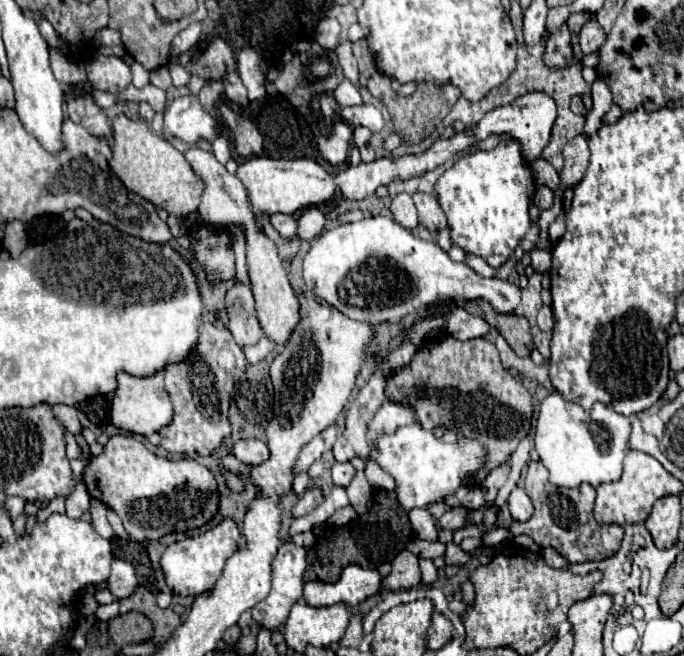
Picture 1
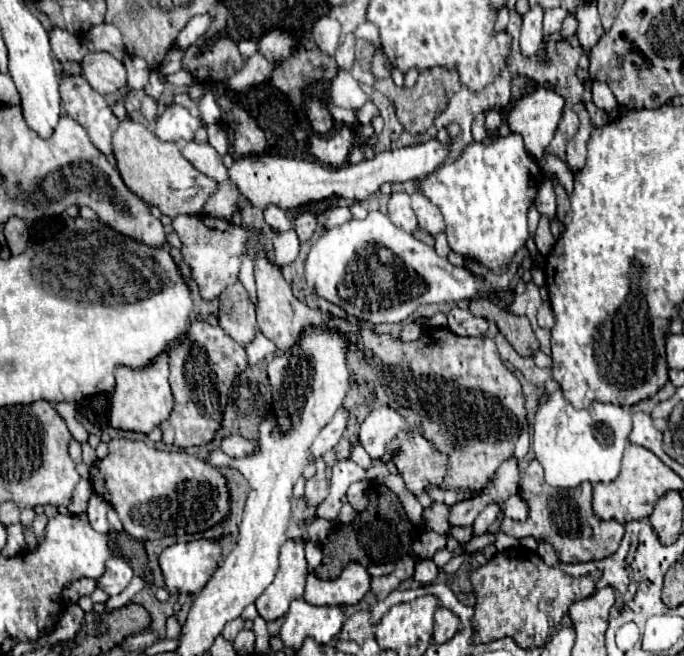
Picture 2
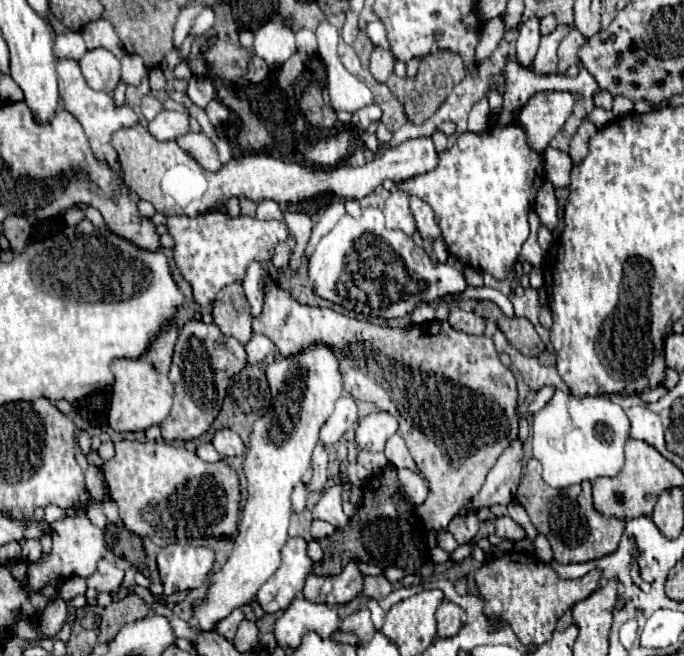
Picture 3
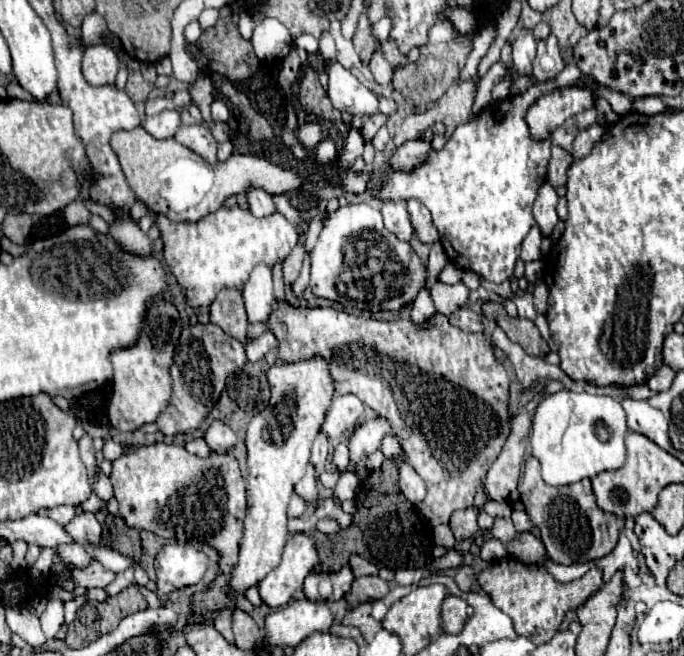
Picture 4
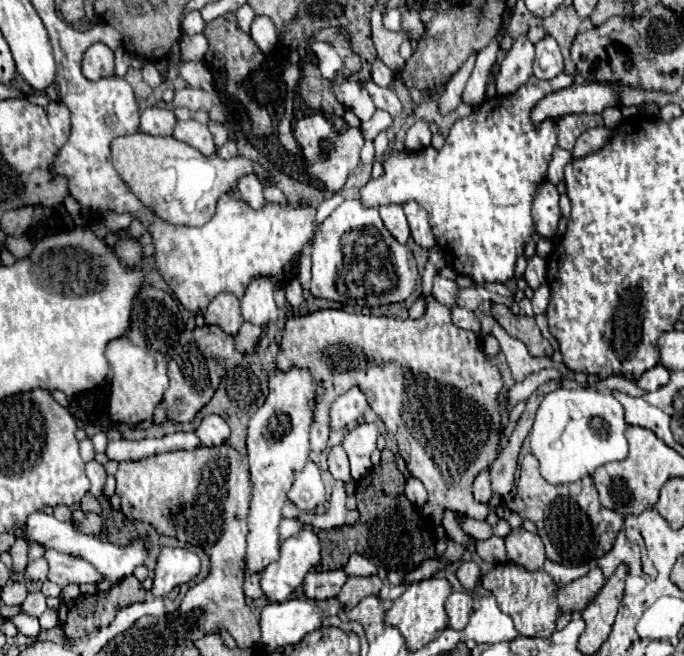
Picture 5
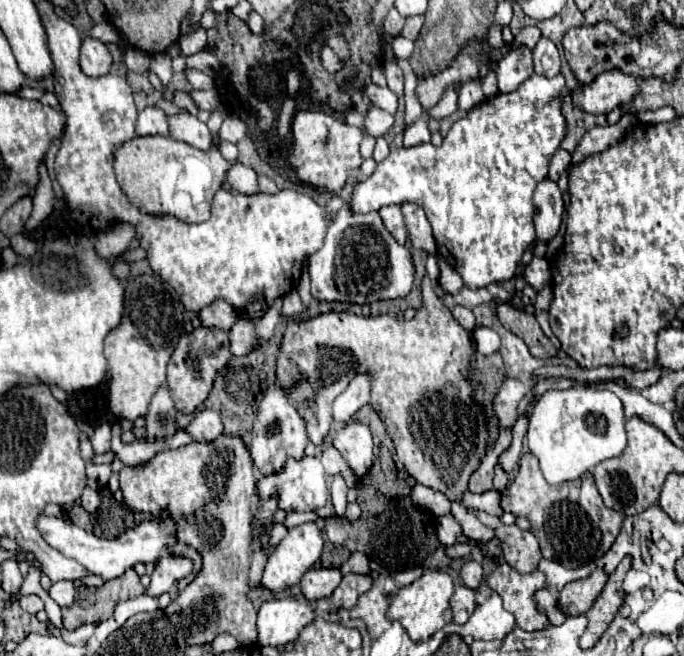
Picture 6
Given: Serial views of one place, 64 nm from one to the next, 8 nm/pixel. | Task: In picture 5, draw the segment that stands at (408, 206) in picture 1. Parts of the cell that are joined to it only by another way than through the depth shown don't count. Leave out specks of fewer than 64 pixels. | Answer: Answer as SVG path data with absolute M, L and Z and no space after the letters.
M388 204L388 206L380 206L380 216L384 220L384 226L388 228L388 232L400 242L406 244L406 240L410 238L410 228L408 228L408 220L404 216L402 206L398 204Z

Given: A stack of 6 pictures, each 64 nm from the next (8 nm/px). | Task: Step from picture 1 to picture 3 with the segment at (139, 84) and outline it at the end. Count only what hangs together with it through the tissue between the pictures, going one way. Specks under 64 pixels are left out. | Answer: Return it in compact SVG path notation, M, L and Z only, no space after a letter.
M126 54L122 58L122 78L126 84L140 84L140 80L146 76L146 66L140 56Z

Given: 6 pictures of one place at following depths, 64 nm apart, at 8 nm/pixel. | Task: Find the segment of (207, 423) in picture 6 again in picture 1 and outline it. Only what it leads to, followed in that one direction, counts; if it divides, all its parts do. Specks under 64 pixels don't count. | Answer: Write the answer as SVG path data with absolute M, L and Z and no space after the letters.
M238 440L232 444L232 454L246 464L260 464L268 458L268 448L262 440Z

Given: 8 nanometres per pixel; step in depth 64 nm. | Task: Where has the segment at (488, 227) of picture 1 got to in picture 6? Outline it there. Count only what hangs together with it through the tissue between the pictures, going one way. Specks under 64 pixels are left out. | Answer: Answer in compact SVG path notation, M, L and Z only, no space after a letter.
M532 74L518 86L518 90L486 98L468 110L468 114L450 128L440 146L418 144L412 148L394 148L388 158L376 166L374 174L358 182L354 188L350 196L352 212L360 214L380 210L388 204L416 202L424 208L432 224L438 252L462 276L464 286L474 290L492 282L512 280L524 250L536 238L532 222L532 192L536 184L548 176L548 164L568 134L566 120L562 116L562 90L562 74L554 78Z

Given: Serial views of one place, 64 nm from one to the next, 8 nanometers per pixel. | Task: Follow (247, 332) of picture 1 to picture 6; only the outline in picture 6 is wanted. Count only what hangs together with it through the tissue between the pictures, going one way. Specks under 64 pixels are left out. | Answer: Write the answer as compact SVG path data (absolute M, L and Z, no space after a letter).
M214 300L212 304L208 304L200 310L200 322L206 328L214 326L214 328L228 332L236 324L236 320L238 320L236 310L224 300Z

